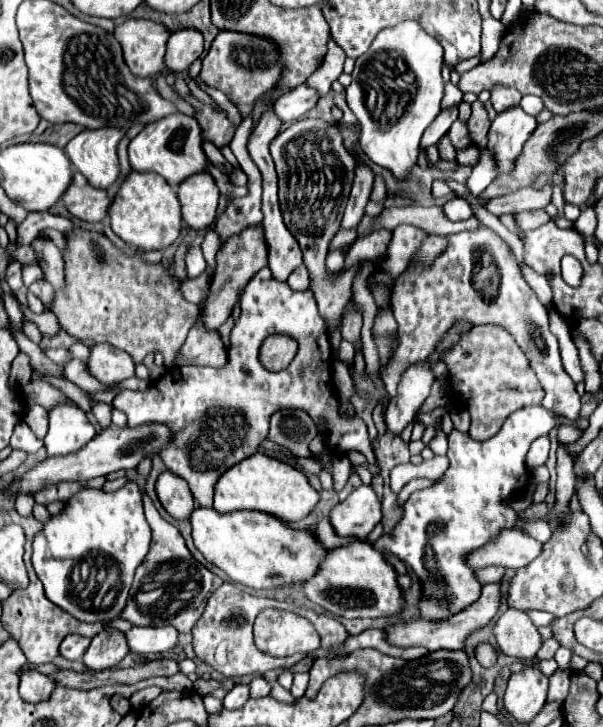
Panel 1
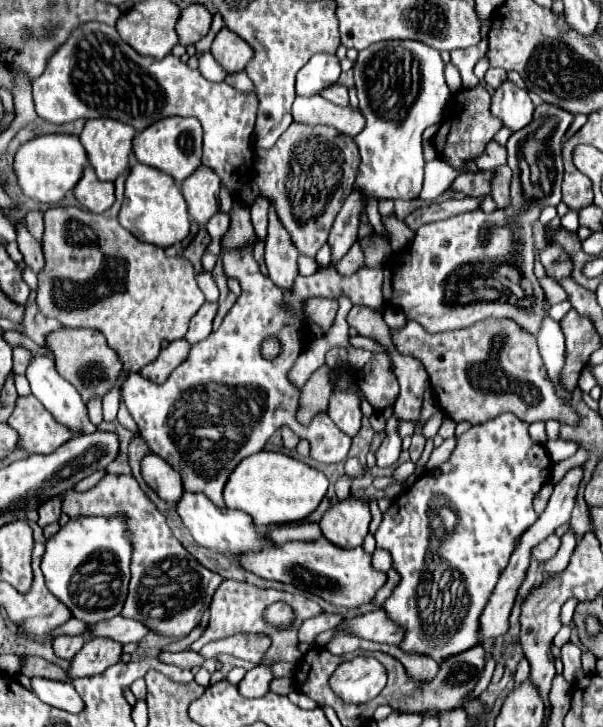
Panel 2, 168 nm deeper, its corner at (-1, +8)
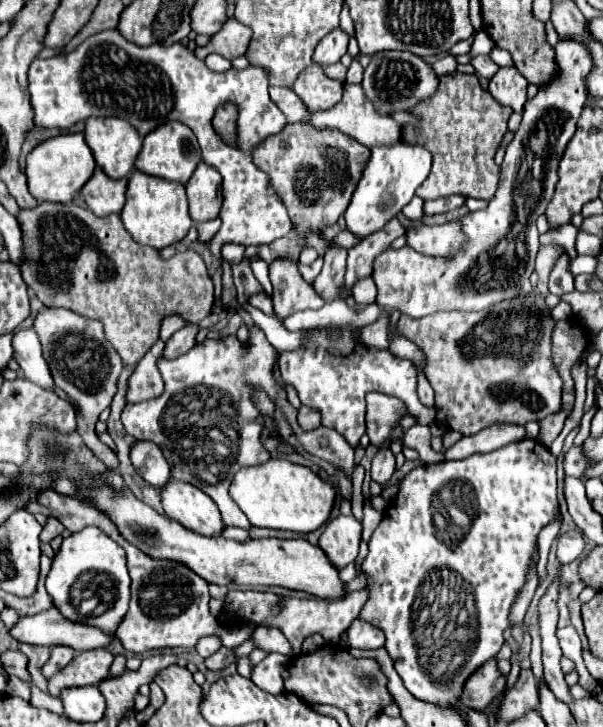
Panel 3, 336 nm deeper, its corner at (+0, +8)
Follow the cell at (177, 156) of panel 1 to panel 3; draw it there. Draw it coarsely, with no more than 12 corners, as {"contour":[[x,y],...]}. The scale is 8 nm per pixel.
{"contour":[[182,122],[144,136],[140,172],[186,184],[202,150]]}

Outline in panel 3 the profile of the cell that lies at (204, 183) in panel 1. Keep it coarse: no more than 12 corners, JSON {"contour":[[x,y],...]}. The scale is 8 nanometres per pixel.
{"contour":[[200,162],[186,182],[190,218],[214,220],[222,176]]}

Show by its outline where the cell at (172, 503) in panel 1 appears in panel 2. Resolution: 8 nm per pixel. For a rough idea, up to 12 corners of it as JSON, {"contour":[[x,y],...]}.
{"contour":[[153,452],[143,458],[143,480],[165,502],[185,492],[179,474]]}

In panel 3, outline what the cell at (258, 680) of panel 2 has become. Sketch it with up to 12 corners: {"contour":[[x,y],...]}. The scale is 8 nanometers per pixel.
{"contour":[[268,654],[250,680],[268,694],[284,692],[282,668],[288,656]]}

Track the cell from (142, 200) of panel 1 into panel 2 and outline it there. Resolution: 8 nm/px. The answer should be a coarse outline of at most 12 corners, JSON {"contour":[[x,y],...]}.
{"contour":[[135,164],[119,224],[159,248],[183,242],[191,220],[181,184]]}

